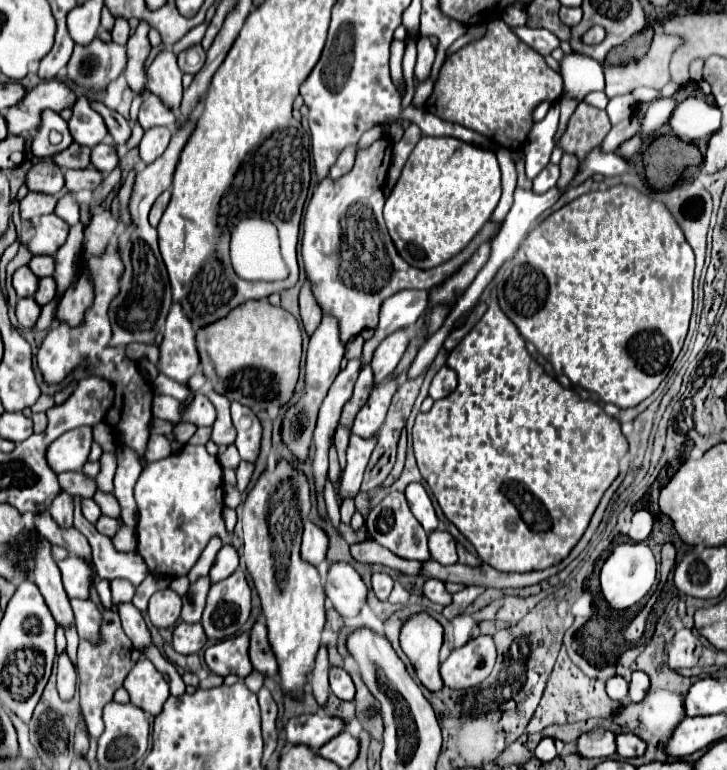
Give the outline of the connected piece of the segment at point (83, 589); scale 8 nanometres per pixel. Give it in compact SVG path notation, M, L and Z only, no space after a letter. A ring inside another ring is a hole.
M66 558L58 562L58 568L62 572L62 582L68 598L88 598L88 588L92 582L92 570L82 558Z

